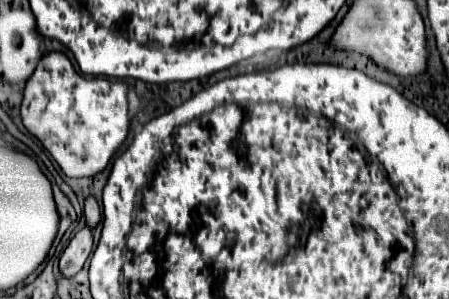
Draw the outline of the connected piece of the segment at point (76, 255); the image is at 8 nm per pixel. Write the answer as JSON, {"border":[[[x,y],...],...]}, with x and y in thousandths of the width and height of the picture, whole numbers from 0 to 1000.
{"border":[[[194,763],[176,769],[163,789],[163,803],[154,809],[154,823],[145,829],[145,843],[136,849],[136,870],[131,870],[136,923],[145,923],[145,930],[167,923],[185,896],[189,870],[198,863],[203,829],[207,829],[207,783],[203,783],[203,769],[194,769]]]}

